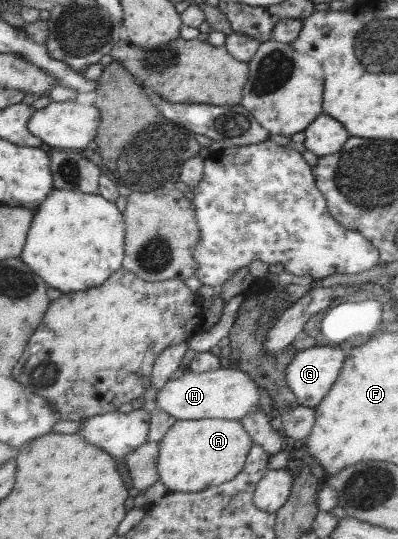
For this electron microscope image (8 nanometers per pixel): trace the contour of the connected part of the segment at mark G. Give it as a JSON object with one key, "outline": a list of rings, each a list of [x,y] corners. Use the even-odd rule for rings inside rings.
{"outline":[[[328,345],[303,349],[293,356],[286,381],[302,406],[314,408],[321,404],[342,372],[344,357],[344,349]]]}

